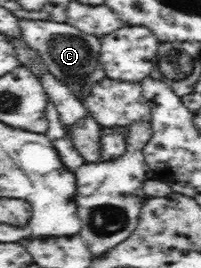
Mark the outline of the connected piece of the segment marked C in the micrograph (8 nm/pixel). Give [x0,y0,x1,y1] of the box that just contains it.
[18,18,107,102]

